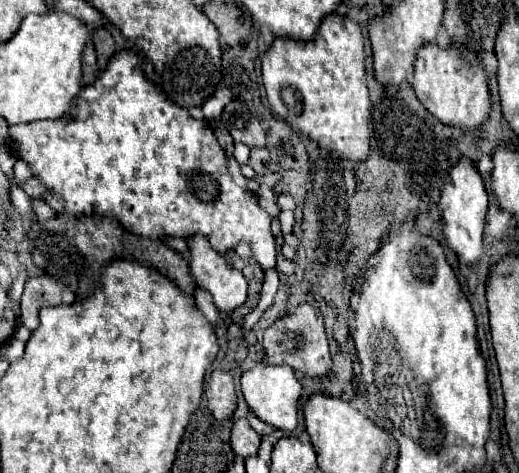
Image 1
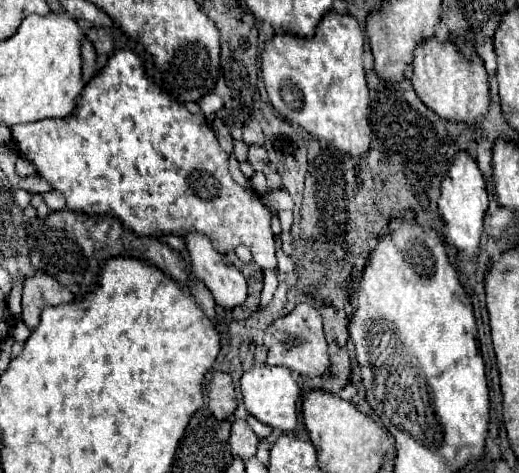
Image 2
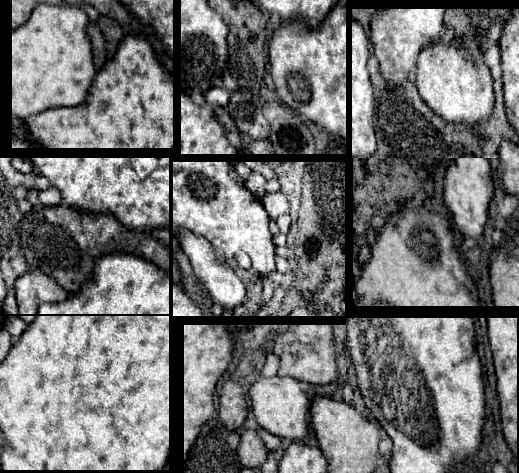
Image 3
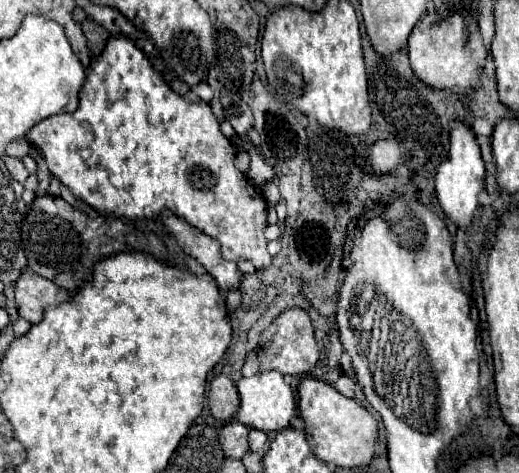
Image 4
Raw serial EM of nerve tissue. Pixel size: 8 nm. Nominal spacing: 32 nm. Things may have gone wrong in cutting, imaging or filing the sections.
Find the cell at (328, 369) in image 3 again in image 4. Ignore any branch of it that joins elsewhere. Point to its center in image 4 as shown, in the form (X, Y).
(289, 346)

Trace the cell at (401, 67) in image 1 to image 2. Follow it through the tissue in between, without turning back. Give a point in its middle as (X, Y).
(411, 16)

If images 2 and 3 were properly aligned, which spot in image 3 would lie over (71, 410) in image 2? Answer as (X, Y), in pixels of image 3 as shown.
(67, 406)

